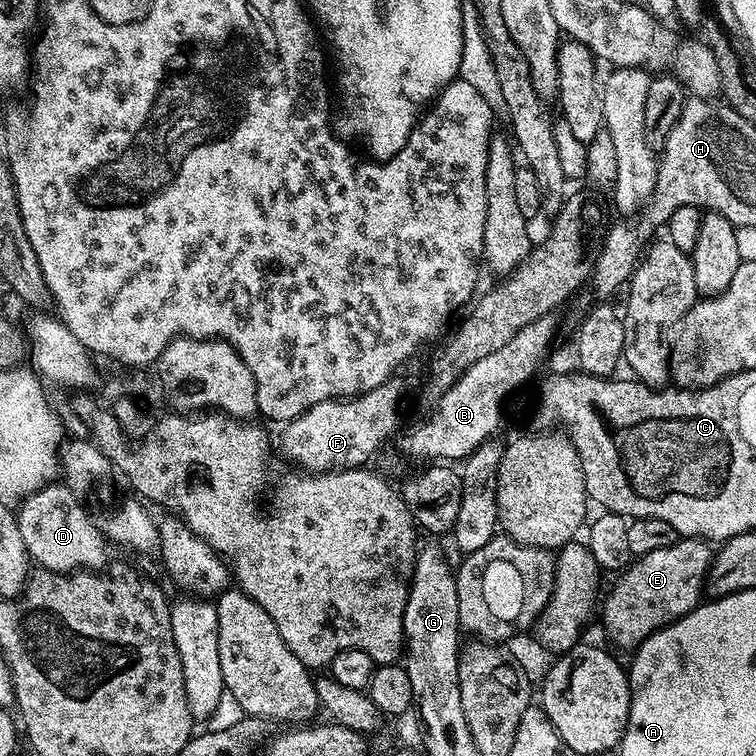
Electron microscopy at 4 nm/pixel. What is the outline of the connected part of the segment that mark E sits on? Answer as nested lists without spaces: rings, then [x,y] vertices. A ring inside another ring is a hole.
[[[685,537],[677,539],[677,541],[671,544],[670,547],[663,547],[660,550],[651,551],[650,554],[633,559],[631,563],[629,563],[628,567],[623,569],[623,571],[621,571],[619,575],[615,577],[615,580],[617,579],[616,585],[614,585],[613,588],[609,590],[608,597],[606,597],[604,600],[605,634],[608,635],[609,638],[612,639],[618,647],[635,650],[639,648],[641,642],[644,641],[644,639],[646,639],[651,632],[657,632],[658,629],[665,628],[667,624],[671,624],[672,621],[682,618],[685,616],[685,614],[692,611],[692,609],[695,608],[697,604],[701,603],[702,596],[700,596],[700,588],[702,592],[702,581],[705,579],[708,569],[712,567],[712,557],[714,552],[713,549],[710,550],[710,548],[711,545],[707,541],[703,541],[699,538]]]

